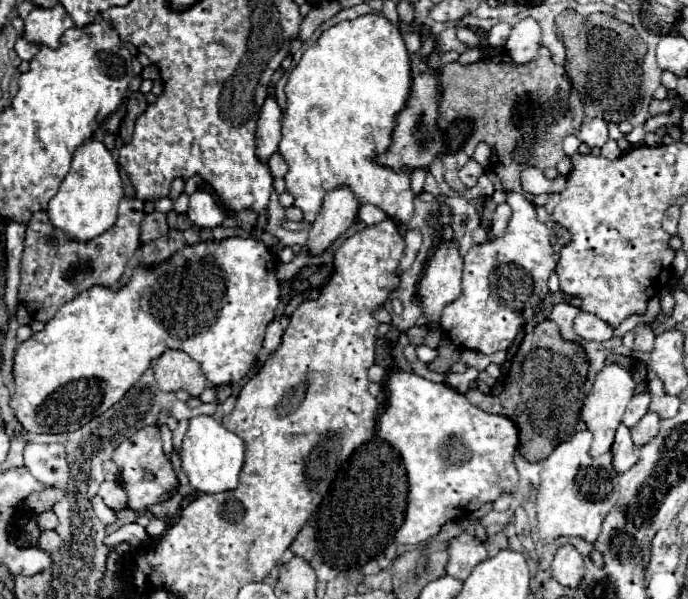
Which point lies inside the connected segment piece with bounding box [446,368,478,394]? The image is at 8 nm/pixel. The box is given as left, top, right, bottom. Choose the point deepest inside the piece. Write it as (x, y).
(460, 382)

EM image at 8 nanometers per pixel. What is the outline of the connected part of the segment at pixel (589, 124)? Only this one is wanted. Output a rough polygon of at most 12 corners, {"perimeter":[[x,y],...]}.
{"perimeter":[[588,118],[578,138],[590,148],[608,142],[606,122]]}

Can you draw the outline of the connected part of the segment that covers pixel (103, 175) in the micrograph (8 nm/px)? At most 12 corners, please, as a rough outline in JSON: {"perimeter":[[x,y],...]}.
{"perimeter":[[86,140],[48,204],[74,242],[110,230],[124,196],[118,164]]}

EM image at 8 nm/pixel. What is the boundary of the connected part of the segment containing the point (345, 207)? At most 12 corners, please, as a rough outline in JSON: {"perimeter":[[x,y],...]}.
{"perimeter":[[330,190],[310,228],[310,254],[324,252],[354,224],[360,200]]}

